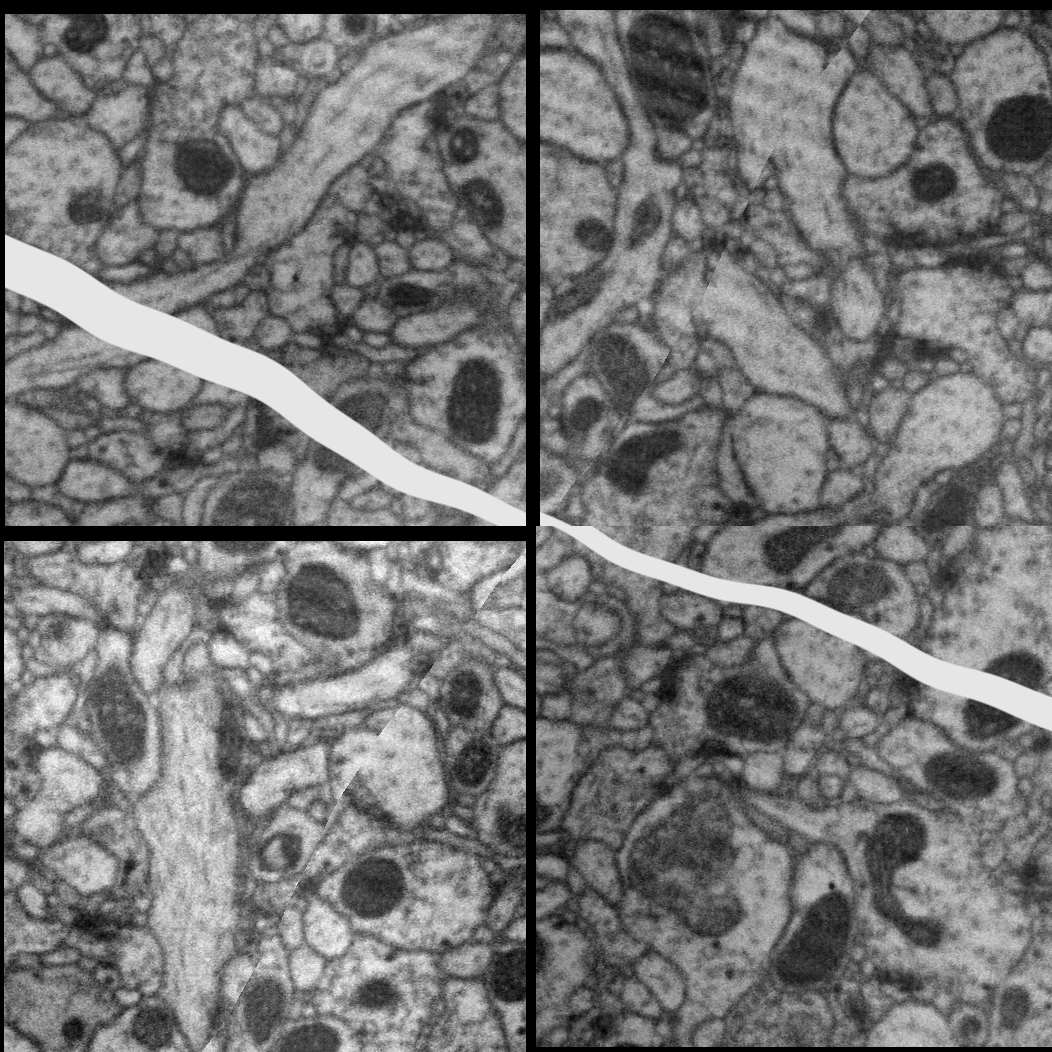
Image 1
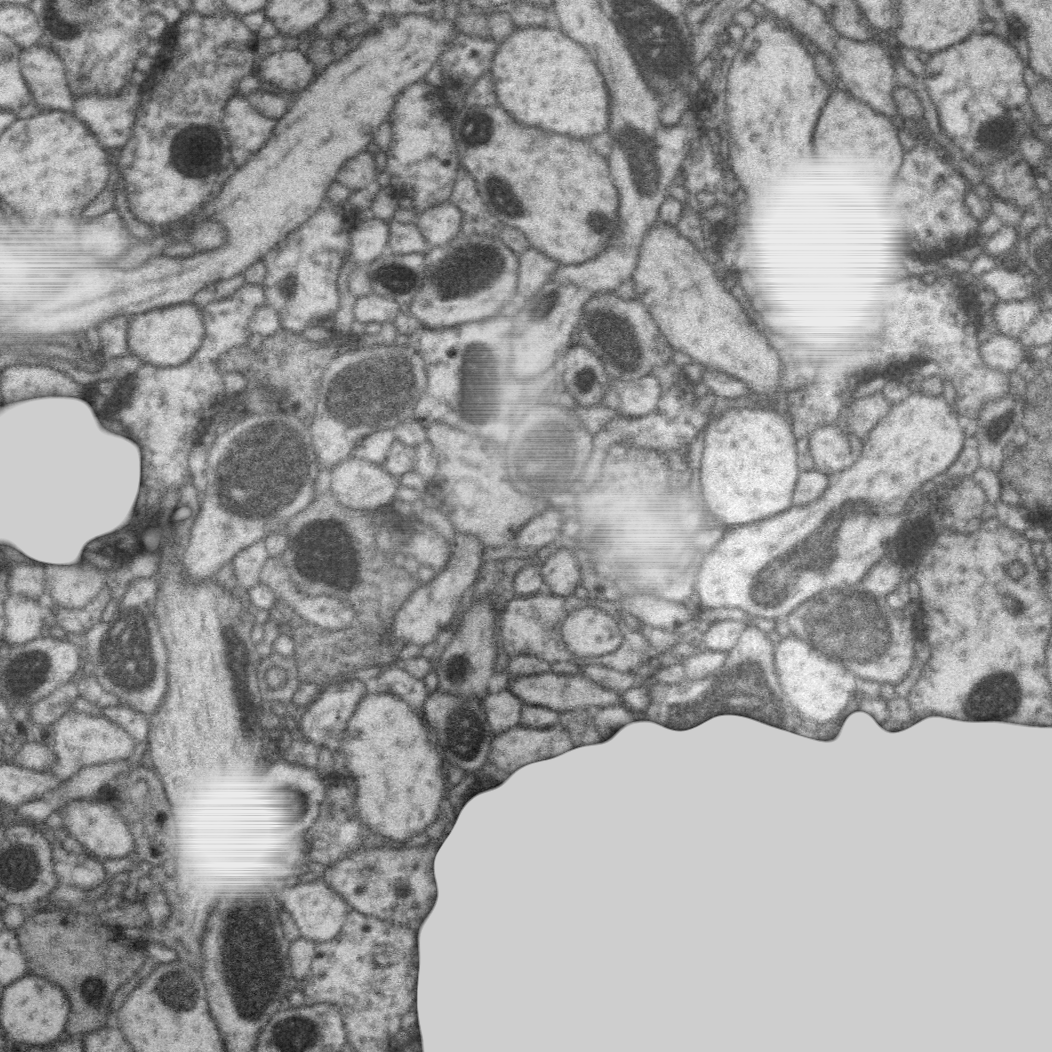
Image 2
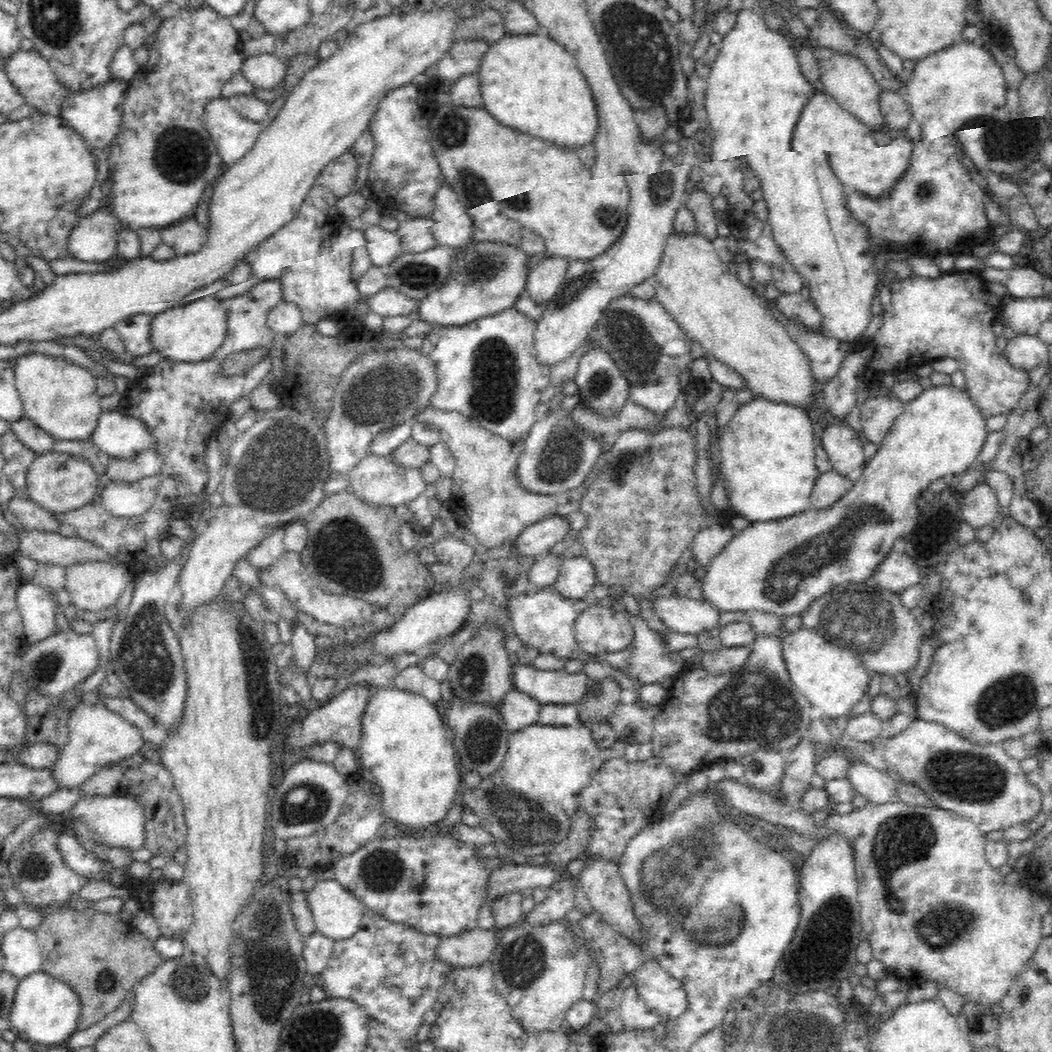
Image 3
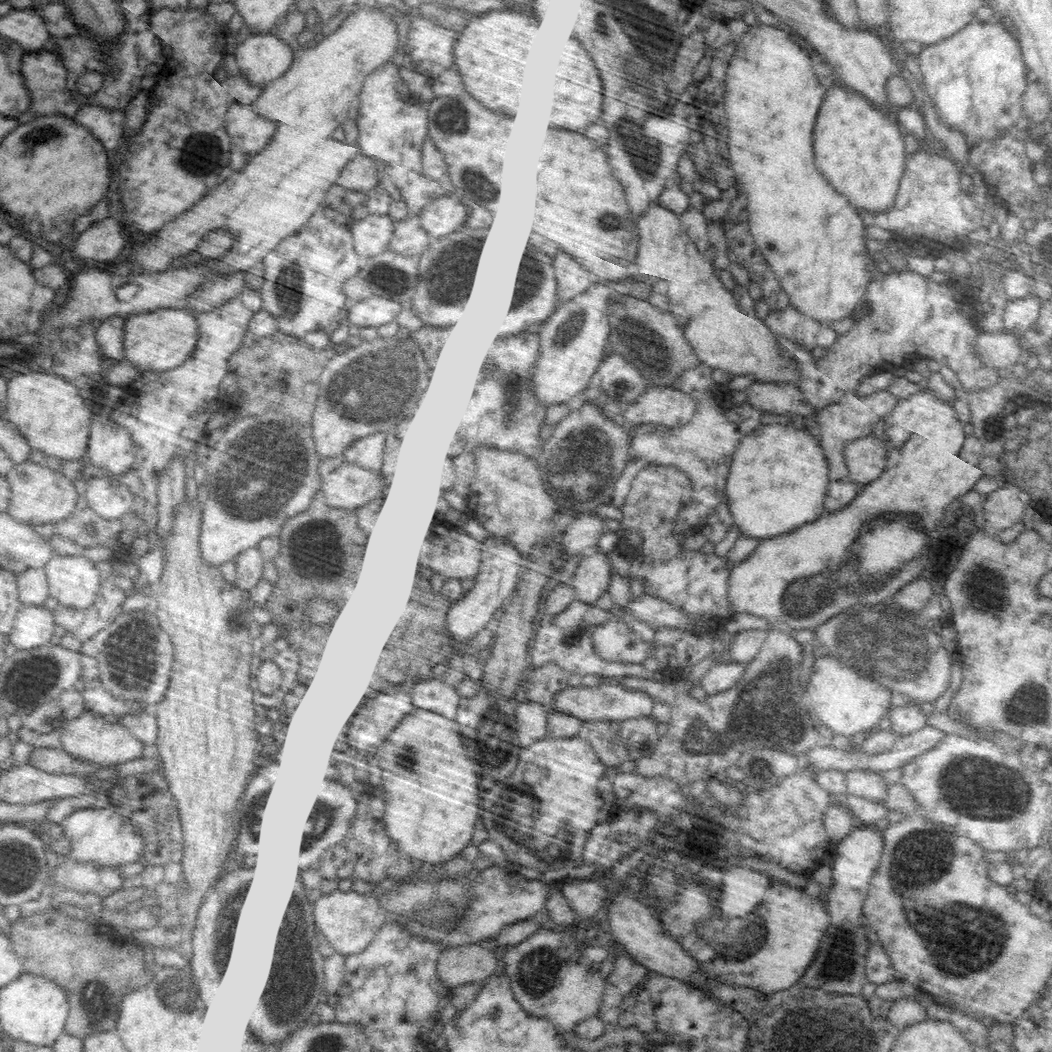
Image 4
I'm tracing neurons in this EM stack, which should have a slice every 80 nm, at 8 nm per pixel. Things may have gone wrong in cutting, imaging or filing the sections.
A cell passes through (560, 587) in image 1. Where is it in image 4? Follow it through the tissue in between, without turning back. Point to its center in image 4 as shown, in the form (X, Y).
(592, 579)

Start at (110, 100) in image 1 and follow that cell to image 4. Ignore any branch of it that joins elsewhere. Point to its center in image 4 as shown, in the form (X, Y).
(107, 126)

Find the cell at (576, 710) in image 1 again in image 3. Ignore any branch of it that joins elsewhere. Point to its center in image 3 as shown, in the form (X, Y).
(603, 706)

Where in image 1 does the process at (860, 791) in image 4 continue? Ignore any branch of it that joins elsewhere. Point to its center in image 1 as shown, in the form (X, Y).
(872, 785)

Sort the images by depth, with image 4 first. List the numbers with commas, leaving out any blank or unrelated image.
4, 2, 3, 1

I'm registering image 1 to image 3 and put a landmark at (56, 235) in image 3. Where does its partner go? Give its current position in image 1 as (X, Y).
(77, 239)

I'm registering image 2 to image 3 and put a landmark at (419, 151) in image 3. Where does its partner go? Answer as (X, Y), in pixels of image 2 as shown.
(436, 147)

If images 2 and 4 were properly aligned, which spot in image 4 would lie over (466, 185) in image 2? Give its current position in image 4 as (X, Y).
(434, 171)

